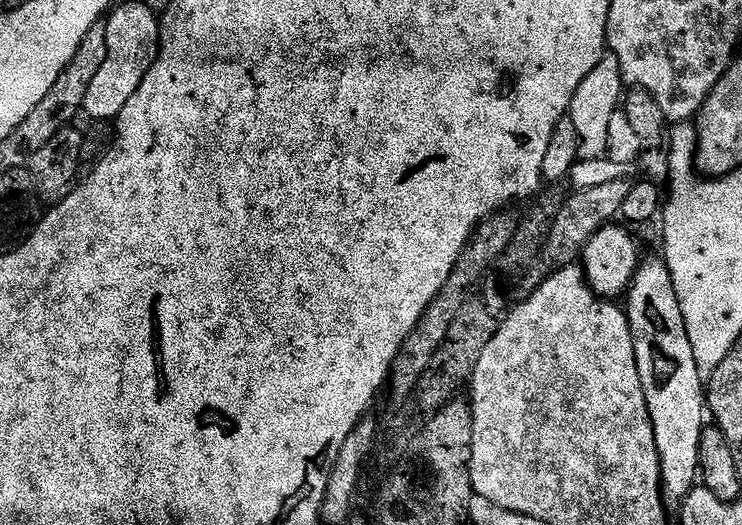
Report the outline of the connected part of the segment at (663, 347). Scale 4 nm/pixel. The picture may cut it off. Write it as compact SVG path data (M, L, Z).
M641 259L632 287L626 293L627 300L638 374L642 378L660 455L662 495L669 505L676 506L688 495L700 475L700 439L706 427L706 384L698 374L698 362L694 362L694 346L690 346L690 334L686 334L674 278L670 278L670 270L663 259Z

